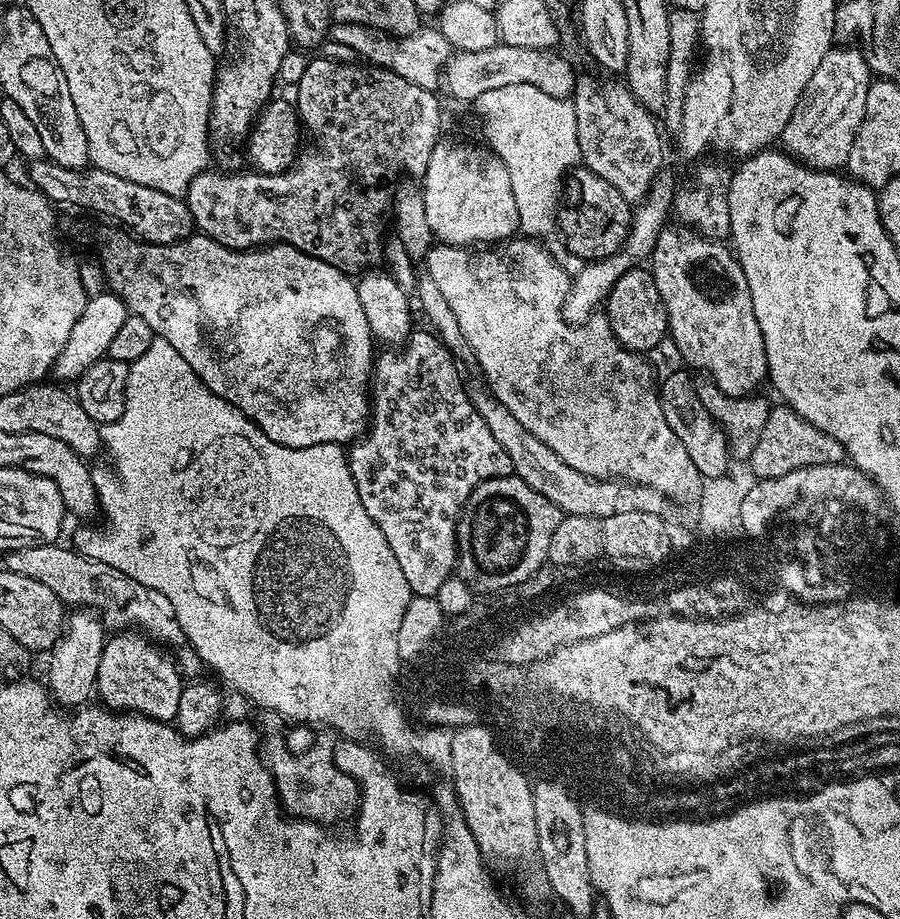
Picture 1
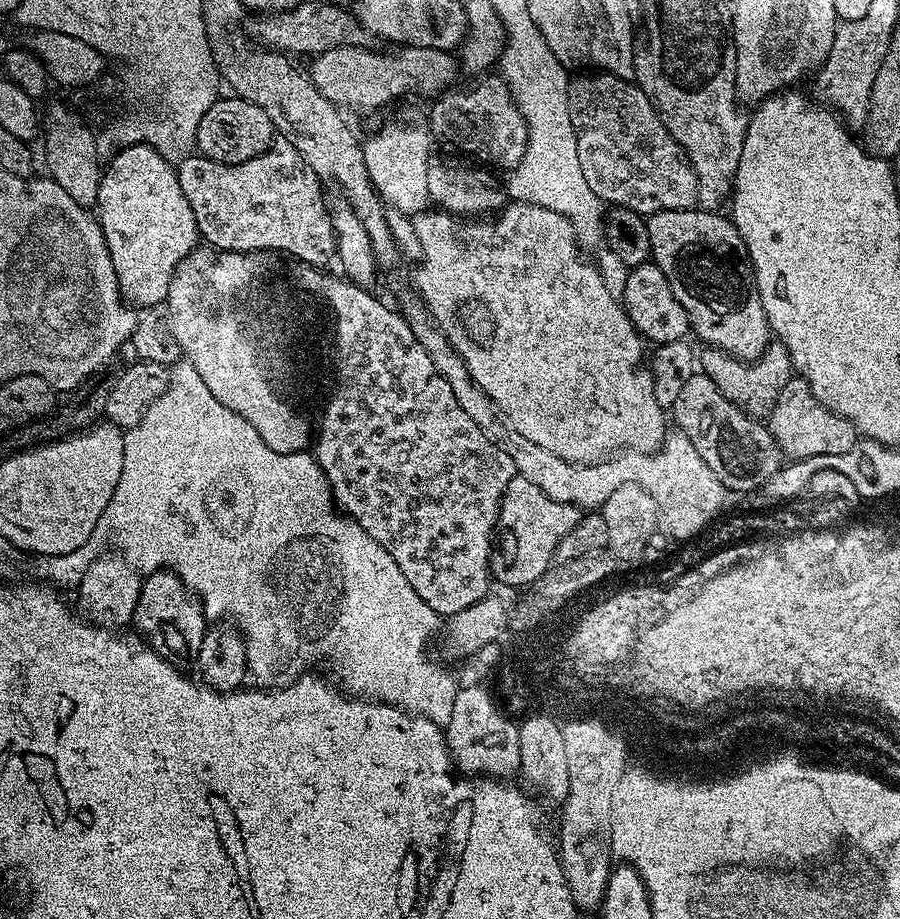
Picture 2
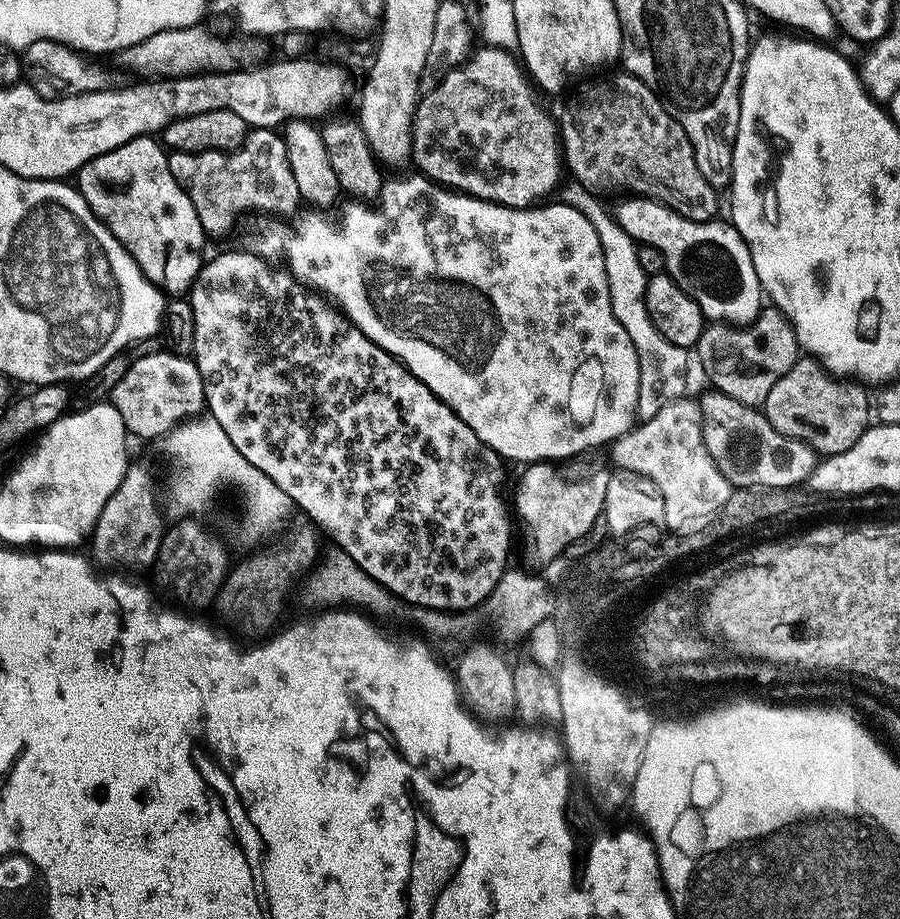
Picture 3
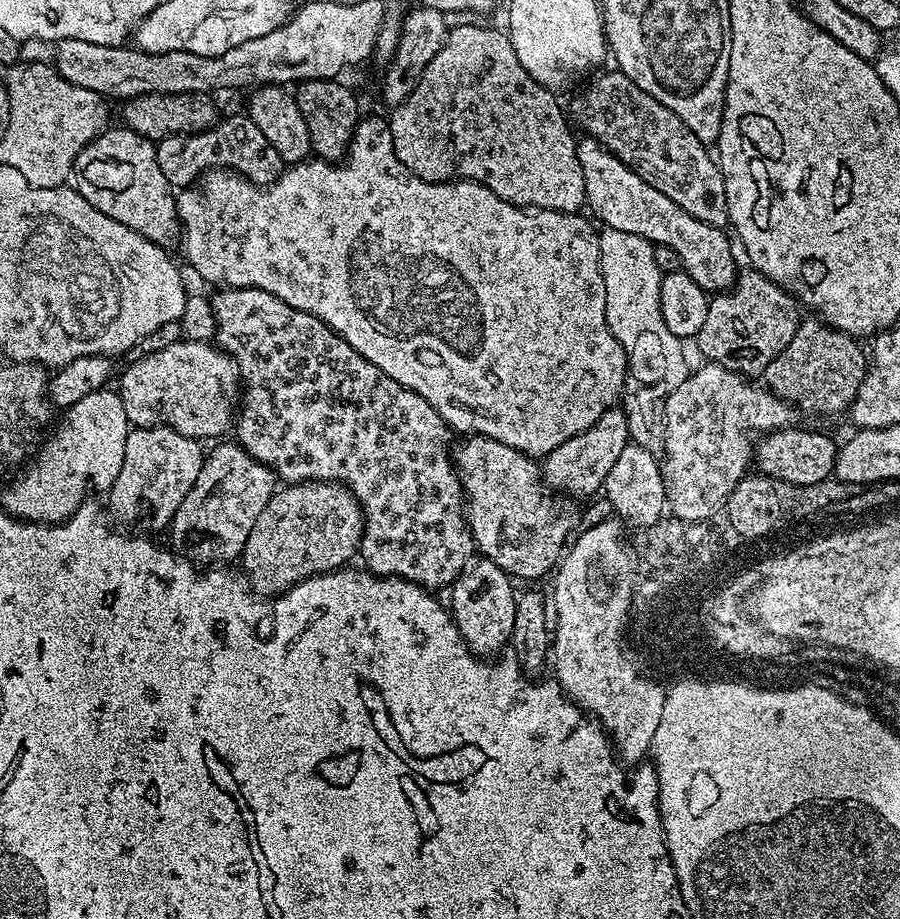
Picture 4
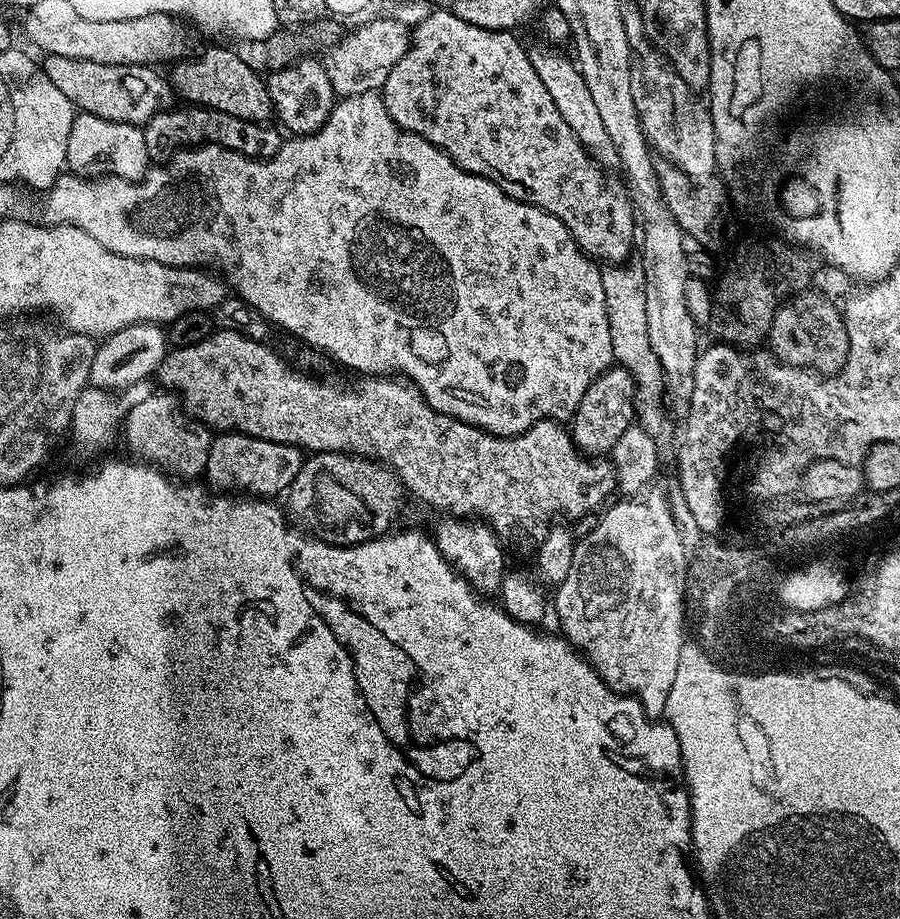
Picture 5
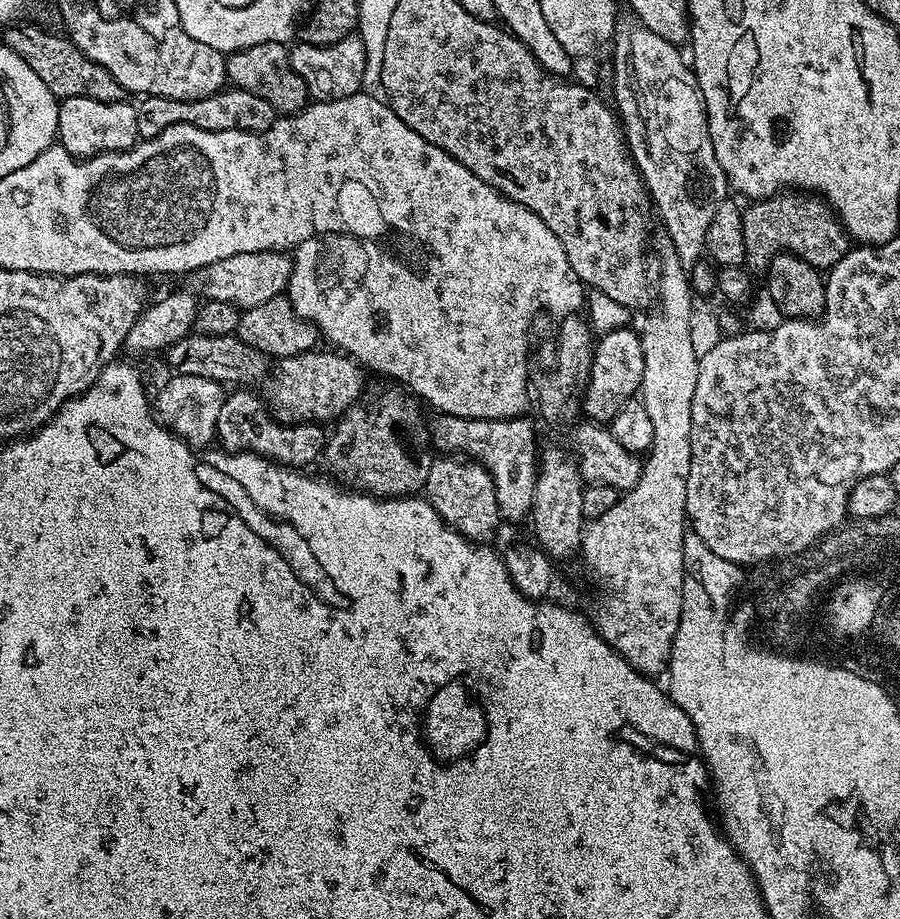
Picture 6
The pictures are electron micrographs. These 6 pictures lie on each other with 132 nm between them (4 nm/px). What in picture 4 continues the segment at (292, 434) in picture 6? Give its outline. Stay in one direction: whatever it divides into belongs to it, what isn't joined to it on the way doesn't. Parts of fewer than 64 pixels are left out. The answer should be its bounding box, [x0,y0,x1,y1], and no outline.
[171,442,278,566]

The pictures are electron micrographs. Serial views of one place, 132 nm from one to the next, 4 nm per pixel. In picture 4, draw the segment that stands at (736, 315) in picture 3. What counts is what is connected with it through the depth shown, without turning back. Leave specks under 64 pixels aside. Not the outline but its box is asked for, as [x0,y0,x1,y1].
[576,138,738,294]

